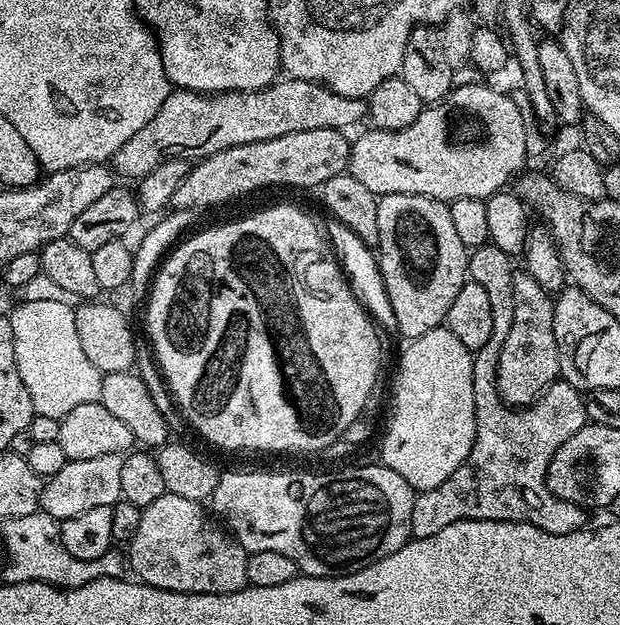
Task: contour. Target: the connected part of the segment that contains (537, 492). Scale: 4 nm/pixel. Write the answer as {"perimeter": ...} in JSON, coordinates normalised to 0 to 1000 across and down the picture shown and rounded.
{"perimeter":[[[789,386],[777,395],[763,397],[752,418],[756,451],[776,456],[794,488],[794,539],[773,562],[763,563],[761,629],[768,642],[768,699],[755,725],[755,741],[729,757],[716,776],[703,782],[676,786],[665,808],[663,858],[689,862],[697,853],[710,853],[735,834],[810,834],[850,837],[877,846],[877,853],[923,853],[947,842],[947,819],[927,808],[897,795],[881,774],[881,752],[885,741],[881,728],[894,728],[923,693],[945,682],[945,640],[940,627],[932,626],[911,610],[895,610],[871,637],[853,651],[831,654],[816,650],[803,634],[803,618],[797,605],[803,595],[806,558],[813,558],[813,539],[826,520],[826,443],[832,427],[826,411],[813,398],[800,398]]]}

